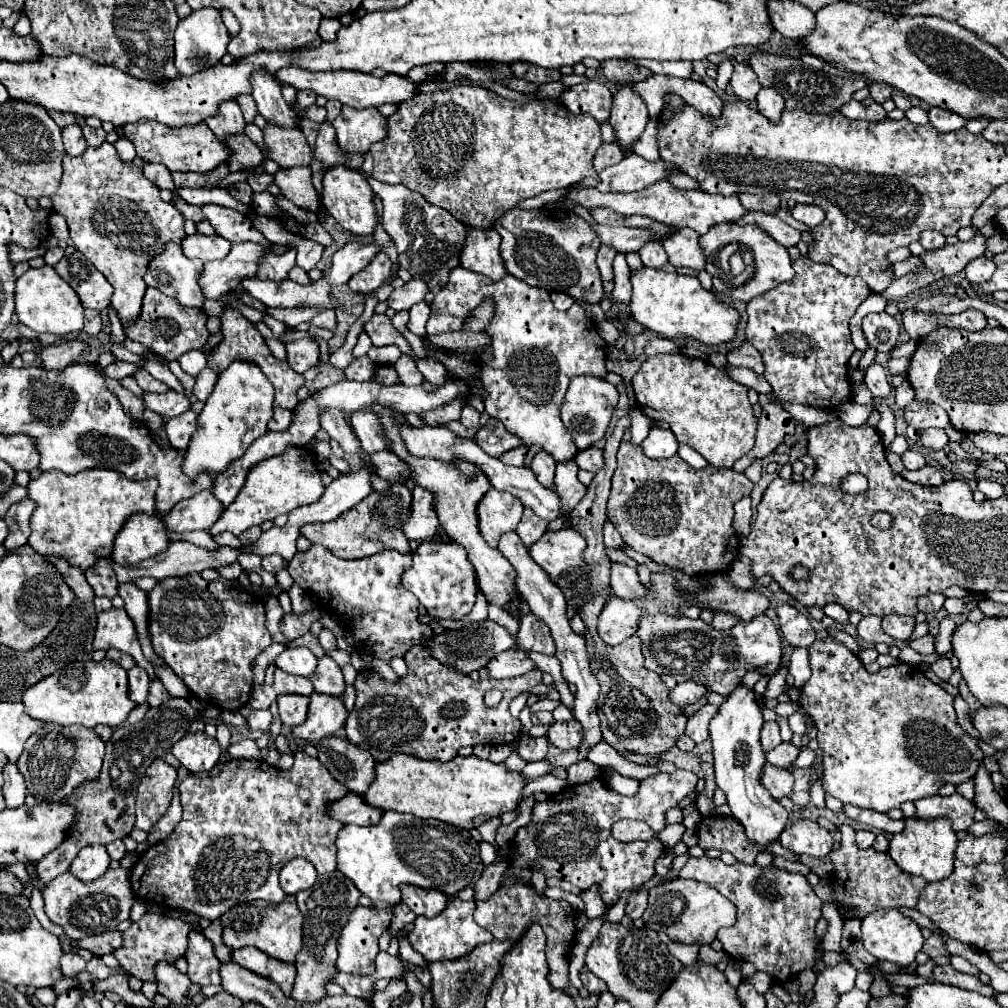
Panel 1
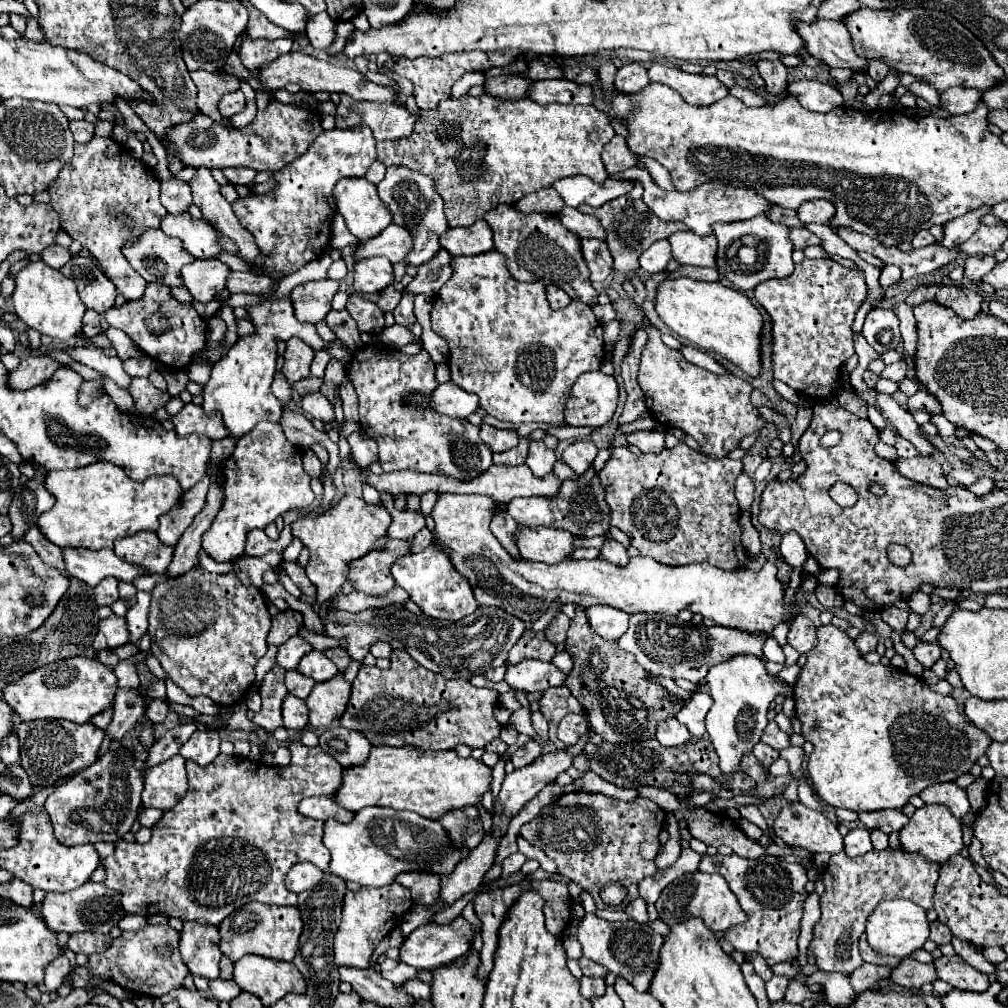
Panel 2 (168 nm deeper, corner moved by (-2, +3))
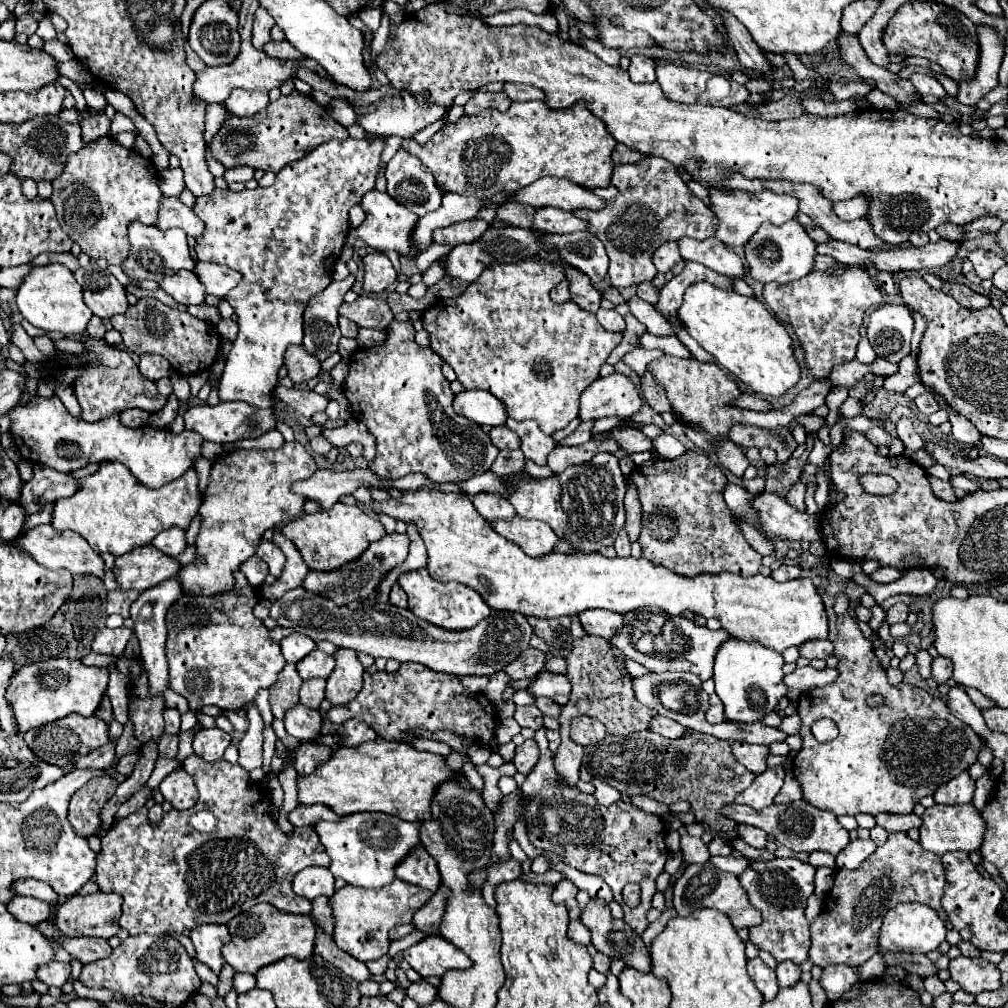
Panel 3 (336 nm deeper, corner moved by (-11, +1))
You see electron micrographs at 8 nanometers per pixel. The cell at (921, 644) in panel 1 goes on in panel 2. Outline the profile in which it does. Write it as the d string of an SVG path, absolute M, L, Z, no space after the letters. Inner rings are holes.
M918 640L916 648L912 652L924 668L930 668L940 658L940 646L932 644L932 642L924 642L924 640Z

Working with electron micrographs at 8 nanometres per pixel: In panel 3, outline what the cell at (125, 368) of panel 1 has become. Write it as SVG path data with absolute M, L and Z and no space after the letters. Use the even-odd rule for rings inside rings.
M145 354L145 356L141 356L139 370L151 382L157 382L157 380L161 380L161 378L171 374L169 362L163 356L159 356L159 354Z

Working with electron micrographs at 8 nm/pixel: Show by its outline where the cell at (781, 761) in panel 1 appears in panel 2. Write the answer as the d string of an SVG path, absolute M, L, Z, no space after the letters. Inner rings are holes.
M772 720L772 722L766 726L766 732L762 734L762 742L770 744L774 750L780 752L780 750L784 750L784 748L790 746L790 736L784 734L784 732L776 726L776 722Z

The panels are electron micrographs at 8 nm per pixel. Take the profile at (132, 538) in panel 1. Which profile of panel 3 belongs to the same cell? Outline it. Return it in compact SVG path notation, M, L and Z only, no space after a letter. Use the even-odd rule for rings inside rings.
M141 546L131 554L117 556L115 560L115 582L119 590L147 590L169 578L173 578L179 570L179 562L175 558L167 558L159 554L159 550L151 550L151 546Z

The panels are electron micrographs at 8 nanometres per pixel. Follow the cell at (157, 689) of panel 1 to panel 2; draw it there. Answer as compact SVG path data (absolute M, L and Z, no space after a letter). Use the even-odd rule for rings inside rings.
M152 698L150 704L148 704L148 708L146 708L146 714L144 714L144 716L146 716L150 722L158 724L158 722L164 722L164 720L166 720L166 714L168 714L166 702L160 700L160 698Z

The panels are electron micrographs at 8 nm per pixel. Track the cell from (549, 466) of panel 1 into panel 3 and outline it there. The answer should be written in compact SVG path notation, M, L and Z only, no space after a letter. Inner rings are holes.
M509 418L507 426L521 438L521 450L523 450L525 458L533 460L539 466L545 466L547 454L555 448L555 440L551 436L543 434L535 420L515 422Z

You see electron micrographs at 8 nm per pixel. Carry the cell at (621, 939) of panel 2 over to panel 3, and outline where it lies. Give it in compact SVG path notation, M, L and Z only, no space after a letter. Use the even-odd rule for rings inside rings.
M591 898L581 910L581 922L591 930L591 942L599 952L613 960L623 958L631 968L651 972L649 948L631 930L631 926L625 924L625 920L615 920L611 916L605 900Z

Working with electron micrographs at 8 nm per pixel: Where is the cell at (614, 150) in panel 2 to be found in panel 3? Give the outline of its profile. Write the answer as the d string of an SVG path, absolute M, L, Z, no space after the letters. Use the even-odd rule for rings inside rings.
M617 144L611 158L613 158L615 164L637 164L637 162L641 162L645 158L645 154L639 154L637 150L631 150L629 146Z

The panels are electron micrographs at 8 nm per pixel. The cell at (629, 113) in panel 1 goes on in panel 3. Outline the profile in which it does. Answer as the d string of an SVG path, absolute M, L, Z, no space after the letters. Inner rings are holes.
M635 54L631 56L629 74L635 82L655 82L655 62L643 54Z

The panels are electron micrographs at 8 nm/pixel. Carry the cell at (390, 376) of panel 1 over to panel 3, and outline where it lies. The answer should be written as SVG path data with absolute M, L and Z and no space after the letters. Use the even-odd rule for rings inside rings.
M393 320L385 332L387 338L383 344L371 348L357 348L353 352L349 362L349 374L343 384L343 394L351 404L353 418L363 422L377 440L377 454L369 462L369 470L373 470L381 478L397 480L407 476L411 468L411 472L425 474L437 484L467 480L475 474L487 472L499 450L491 444L491 438L481 430L479 424L469 422L465 416L453 412L455 394L451 392L449 382L441 374L443 360L431 348L421 348L415 342L415 330L411 322Z

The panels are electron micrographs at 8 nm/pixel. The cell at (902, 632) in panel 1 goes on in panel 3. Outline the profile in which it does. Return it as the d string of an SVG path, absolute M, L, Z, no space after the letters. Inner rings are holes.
M895 604L887 610L887 622L889 624L897 624L897 622L905 622L907 620L907 604Z

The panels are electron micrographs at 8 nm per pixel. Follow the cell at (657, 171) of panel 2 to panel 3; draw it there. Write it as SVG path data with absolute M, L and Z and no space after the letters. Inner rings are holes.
M693 180L693 184L689 186L689 190L691 190L691 192L693 192L693 194L695 194L695 196L697 196L697 198L699 198L699 200L705 204L705 206L709 206L709 208L711 208L711 200L709 200L709 188L705 188L705 186L701 186L699 182L695 182L695 180Z

